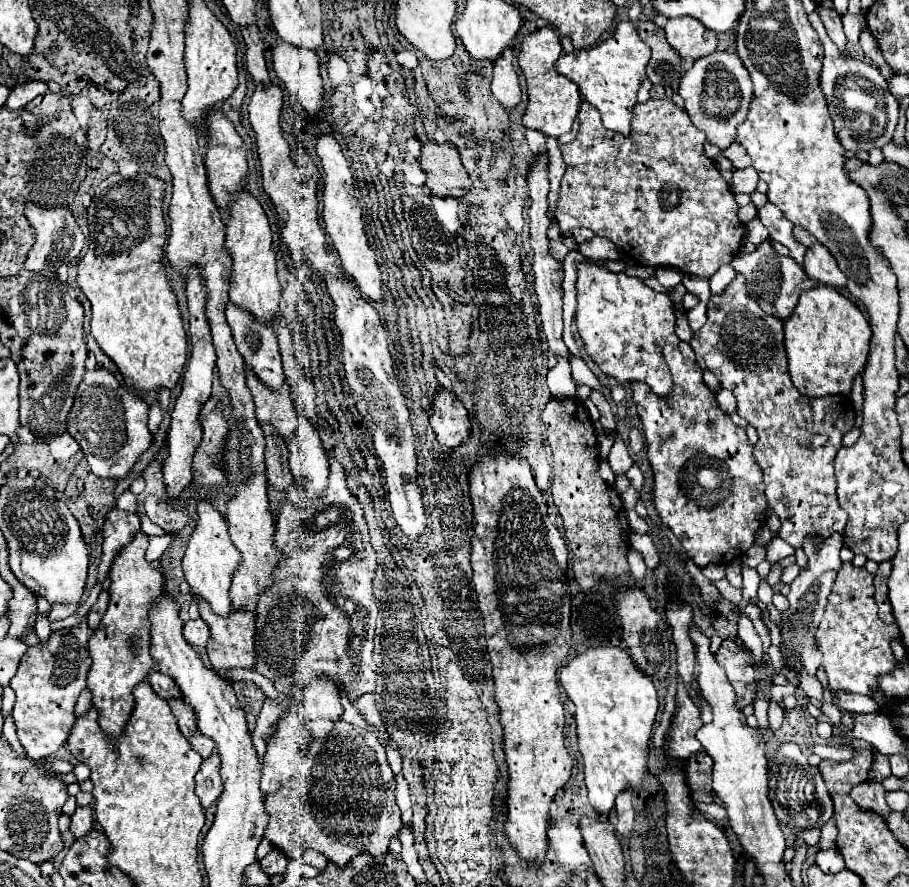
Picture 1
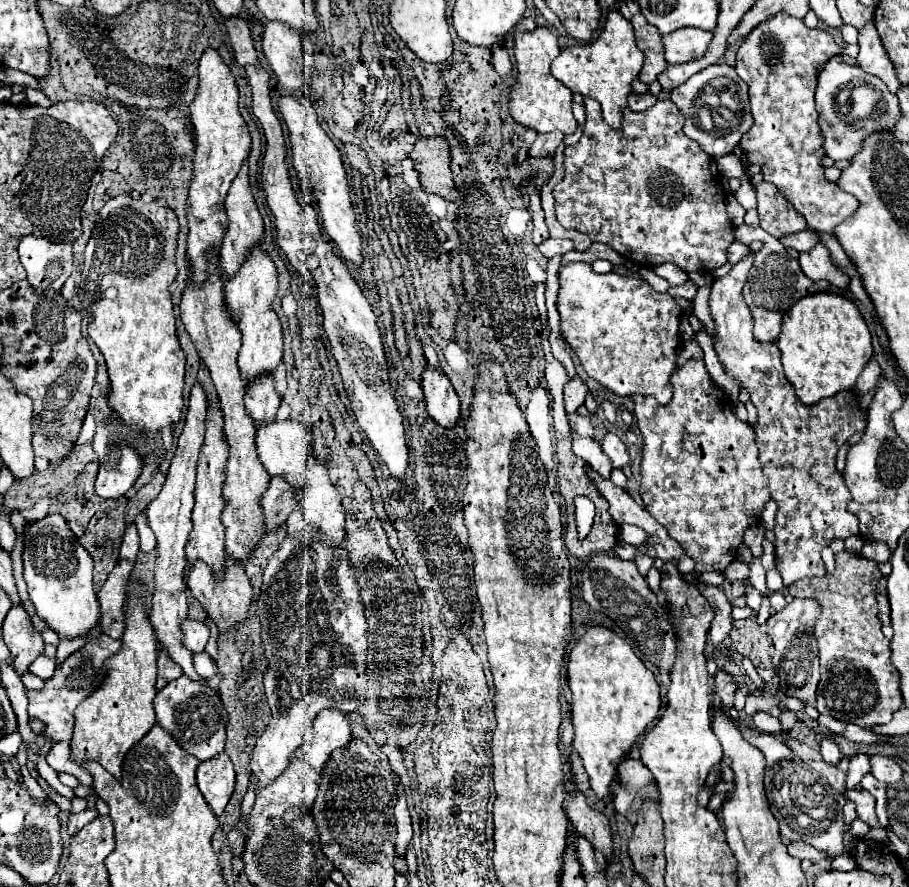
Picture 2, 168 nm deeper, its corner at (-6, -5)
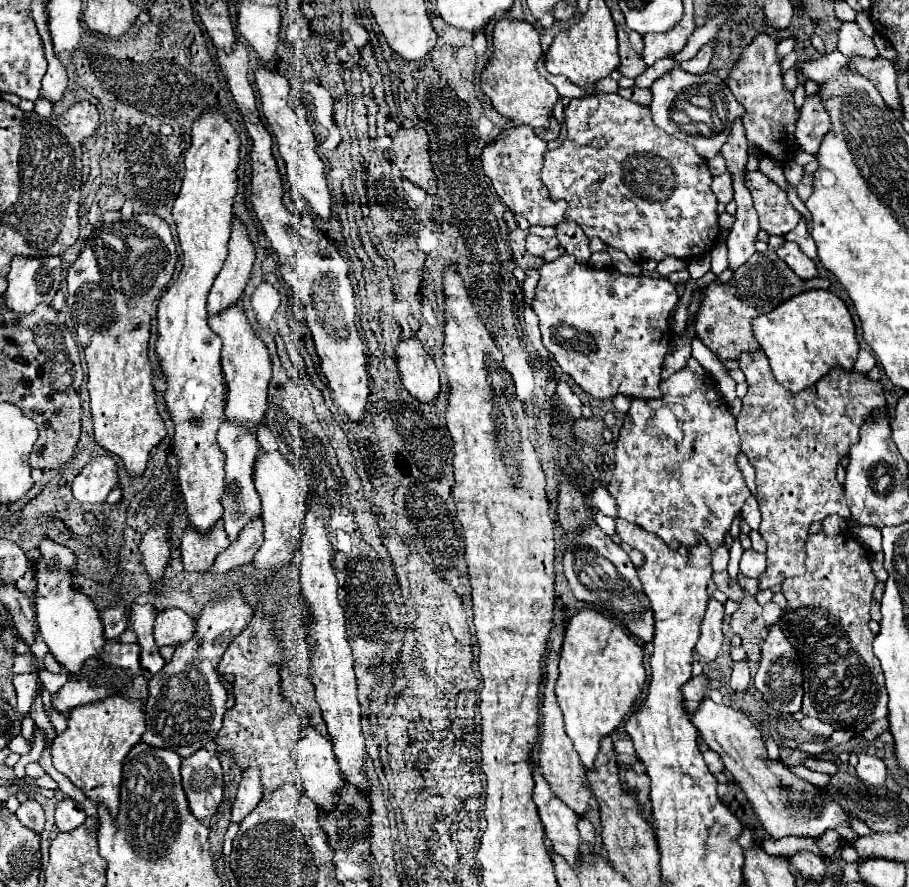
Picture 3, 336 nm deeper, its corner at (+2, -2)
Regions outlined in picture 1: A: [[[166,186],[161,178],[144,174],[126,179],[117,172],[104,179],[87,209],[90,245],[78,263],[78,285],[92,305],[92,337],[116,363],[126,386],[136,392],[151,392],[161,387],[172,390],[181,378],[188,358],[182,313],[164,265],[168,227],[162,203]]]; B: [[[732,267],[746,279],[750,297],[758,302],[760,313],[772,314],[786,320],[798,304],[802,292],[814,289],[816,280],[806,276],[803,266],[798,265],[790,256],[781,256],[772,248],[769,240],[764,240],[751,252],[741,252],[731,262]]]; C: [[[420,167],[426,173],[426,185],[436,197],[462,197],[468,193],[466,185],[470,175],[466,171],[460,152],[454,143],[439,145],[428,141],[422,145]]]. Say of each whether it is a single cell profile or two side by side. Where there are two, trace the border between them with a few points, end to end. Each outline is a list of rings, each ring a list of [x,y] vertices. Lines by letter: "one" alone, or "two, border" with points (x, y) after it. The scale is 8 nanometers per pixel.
A: one
B: one
C: one

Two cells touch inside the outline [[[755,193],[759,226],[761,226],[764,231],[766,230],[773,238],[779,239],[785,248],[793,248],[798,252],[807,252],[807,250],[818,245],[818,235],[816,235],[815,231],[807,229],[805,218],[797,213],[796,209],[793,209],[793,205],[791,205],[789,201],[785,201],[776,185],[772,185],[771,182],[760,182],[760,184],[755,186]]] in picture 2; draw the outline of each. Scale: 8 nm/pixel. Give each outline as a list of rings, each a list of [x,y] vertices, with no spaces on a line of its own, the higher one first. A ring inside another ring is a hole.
[[[760,182],[755,186],[759,226],[764,231],[779,239],[800,231],[807,230],[805,218],[793,209],[789,201],[778,191],[771,182]]]
[[[809,229],[780,237],[779,241],[785,248],[793,248],[798,252],[807,252],[807,250],[817,246],[819,243],[818,235],[816,235],[815,231]]]

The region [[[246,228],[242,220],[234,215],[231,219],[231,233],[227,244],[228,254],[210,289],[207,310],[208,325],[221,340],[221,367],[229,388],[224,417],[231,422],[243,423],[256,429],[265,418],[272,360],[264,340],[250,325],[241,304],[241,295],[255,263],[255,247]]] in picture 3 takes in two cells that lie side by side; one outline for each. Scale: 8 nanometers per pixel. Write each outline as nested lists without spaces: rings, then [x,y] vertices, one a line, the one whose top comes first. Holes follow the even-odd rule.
[[[234,215],[227,244],[228,254],[208,295],[209,315],[218,314],[241,300],[250,279],[255,263],[255,247],[246,228],[242,220]]]
[[[241,300],[218,314],[209,315],[208,325],[221,340],[221,367],[229,388],[224,417],[256,429],[265,418],[267,390],[272,376],[272,360],[268,348],[250,325]]]

